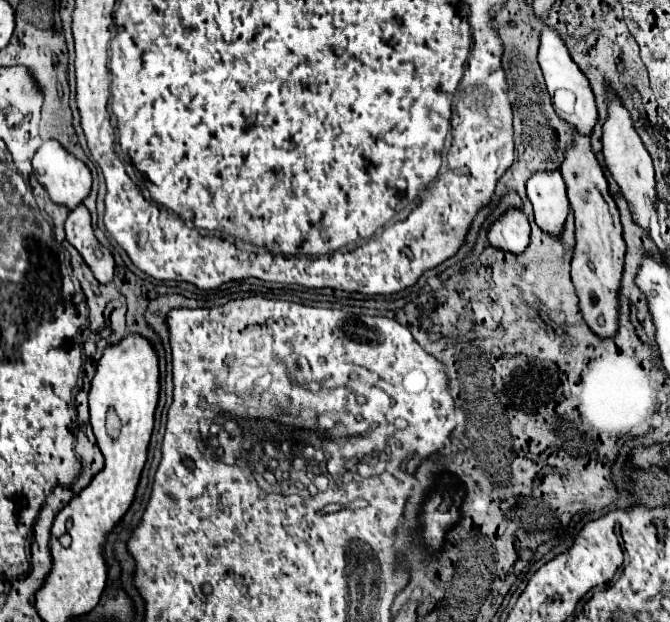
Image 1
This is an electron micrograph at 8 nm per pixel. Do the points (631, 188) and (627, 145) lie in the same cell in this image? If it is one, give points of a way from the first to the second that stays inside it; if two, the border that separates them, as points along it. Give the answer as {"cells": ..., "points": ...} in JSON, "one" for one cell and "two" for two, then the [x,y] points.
{"cells":"one","points":[[628,167]]}

